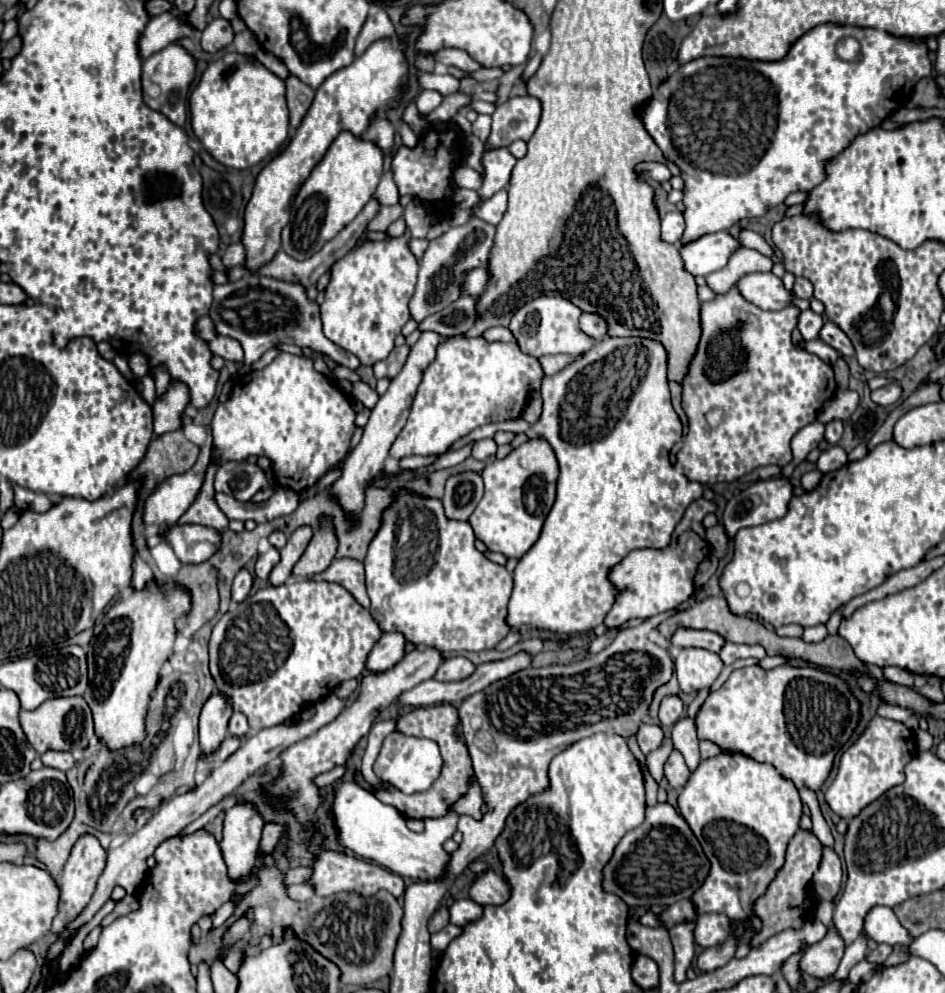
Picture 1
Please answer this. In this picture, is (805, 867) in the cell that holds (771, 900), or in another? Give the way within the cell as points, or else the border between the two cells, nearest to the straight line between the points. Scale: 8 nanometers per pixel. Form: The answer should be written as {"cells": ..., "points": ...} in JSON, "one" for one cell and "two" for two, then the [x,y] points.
{"cells":"one","points":[[780,883],[789,885]]}

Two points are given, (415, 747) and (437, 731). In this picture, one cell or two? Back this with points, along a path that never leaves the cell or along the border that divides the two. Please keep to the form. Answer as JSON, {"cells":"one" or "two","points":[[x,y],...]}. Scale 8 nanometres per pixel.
{"cells":"two","points":[[382,781],[390,782],[401,792],[411,795],[428,790],[441,771],[442,758],[436,742],[428,738],[406,737],[404,734],[394,731]]}

